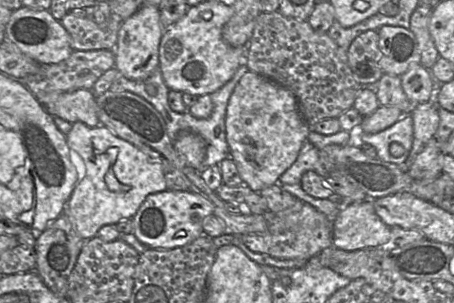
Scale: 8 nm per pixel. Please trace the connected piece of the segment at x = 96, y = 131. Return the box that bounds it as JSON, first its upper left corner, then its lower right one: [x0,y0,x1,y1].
[65,121,168,240]

